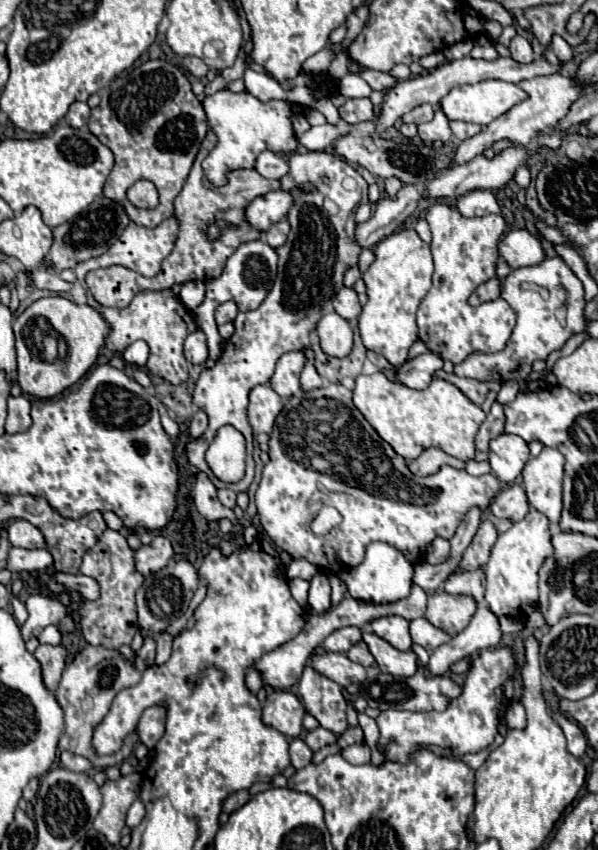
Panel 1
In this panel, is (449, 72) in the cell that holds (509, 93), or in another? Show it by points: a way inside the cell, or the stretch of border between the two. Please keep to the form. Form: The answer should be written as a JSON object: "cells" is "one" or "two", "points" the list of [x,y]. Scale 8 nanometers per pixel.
{"cells":"two","points":[[440,104],[441,100],[444,97],[446,97],[446,95],[454,87],[460,85],[479,83],[480,81],[485,80],[502,80],[518,84]]}

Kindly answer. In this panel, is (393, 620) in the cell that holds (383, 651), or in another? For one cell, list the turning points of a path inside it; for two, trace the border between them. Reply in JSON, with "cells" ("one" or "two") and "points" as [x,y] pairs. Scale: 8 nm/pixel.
{"cells":"two","points":[[368,629],[384,639],[384,641],[390,642],[390,645],[393,645],[396,649],[407,651],[412,648]]}

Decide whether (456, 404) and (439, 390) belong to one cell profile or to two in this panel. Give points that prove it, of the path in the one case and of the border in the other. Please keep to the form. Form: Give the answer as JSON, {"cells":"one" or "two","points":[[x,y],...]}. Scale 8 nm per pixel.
{"cells":"one","points":[[448,395]]}

